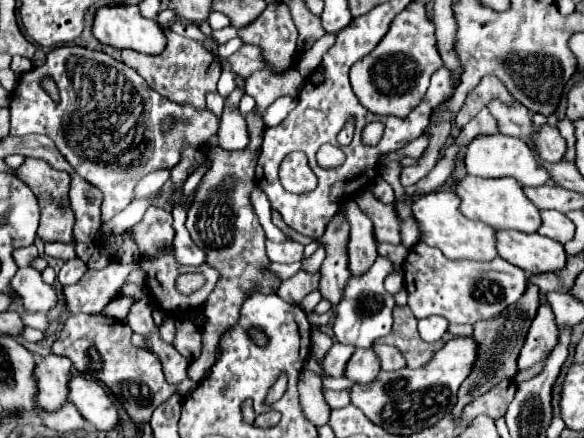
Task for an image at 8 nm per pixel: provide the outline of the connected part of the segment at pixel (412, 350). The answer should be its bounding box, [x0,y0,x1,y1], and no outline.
[380,307,444,367]

